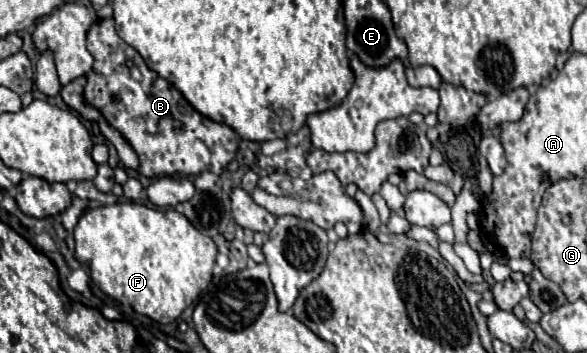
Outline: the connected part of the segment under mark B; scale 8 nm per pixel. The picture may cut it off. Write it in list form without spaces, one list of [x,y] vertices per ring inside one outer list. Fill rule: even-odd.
[[[98,19],[90,31],[88,31],[88,51],[94,57],[94,67],[86,73],[86,89],[84,89],[84,99],[88,105],[96,107],[104,119],[118,129],[124,139],[132,145],[132,149],[140,157],[140,173],[146,177],[164,177],[164,175],[200,175],[204,171],[214,171],[220,175],[226,171],[228,163],[234,159],[238,151],[238,135],[234,133],[232,127],[224,123],[216,123],[204,115],[200,115],[166,79],[162,79],[158,73],[148,69],[140,53],[124,43],[116,29],[114,29],[114,19]],[[126,61],[132,61],[132,69],[126,67]]]

